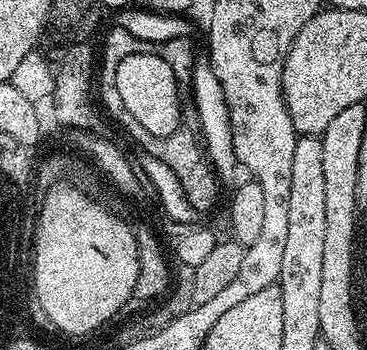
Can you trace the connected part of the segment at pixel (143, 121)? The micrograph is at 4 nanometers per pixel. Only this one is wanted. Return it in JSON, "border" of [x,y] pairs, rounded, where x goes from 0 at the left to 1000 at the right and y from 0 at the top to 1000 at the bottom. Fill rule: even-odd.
{"border":[[[343,154],[316,194],[316,263],[327,263],[335,317],[349,337],[354,326],[387,383],[463,400],[488,380],[499,283],[485,266],[480,217],[458,171],[411,154]]]}

